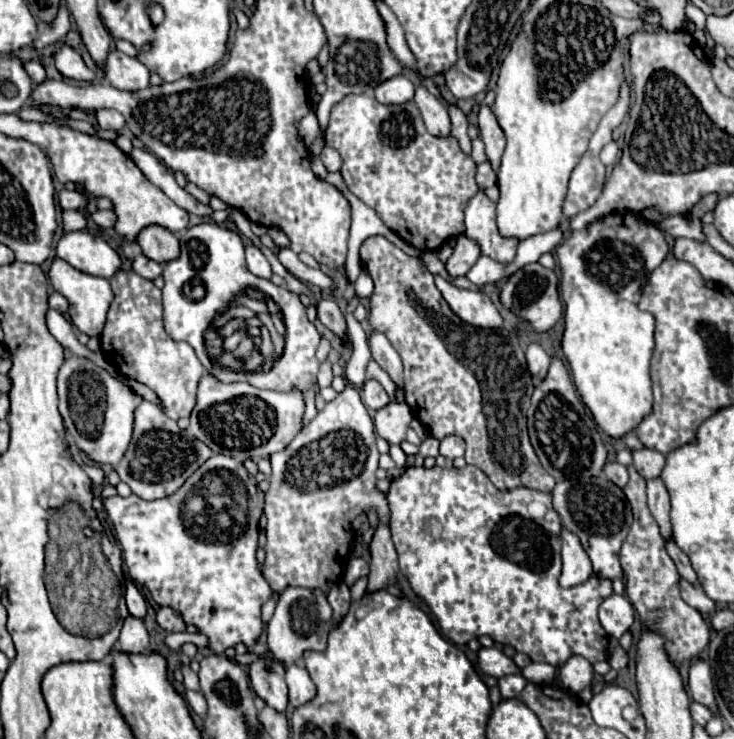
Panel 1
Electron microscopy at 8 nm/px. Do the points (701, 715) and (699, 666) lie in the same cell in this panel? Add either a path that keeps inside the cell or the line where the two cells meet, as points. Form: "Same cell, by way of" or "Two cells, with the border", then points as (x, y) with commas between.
Two cells, with the border (691, 701), (701, 703), (703, 706), (709, 708), (709, 710), (711, 710), (711, 712), (713, 713), (714, 717)

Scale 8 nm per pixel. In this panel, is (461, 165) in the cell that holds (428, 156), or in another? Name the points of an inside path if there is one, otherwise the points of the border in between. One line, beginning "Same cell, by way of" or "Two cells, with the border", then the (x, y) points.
Same cell, by way of (436, 156), (447, 167)

